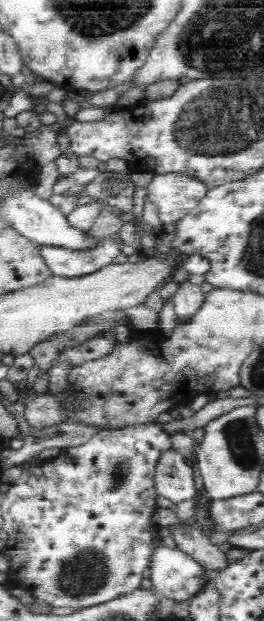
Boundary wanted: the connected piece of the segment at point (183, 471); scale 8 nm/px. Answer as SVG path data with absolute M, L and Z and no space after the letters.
M174 451L162 455L156 466L155 491L173 503L182 503L194 497L196 487L192 468Z

